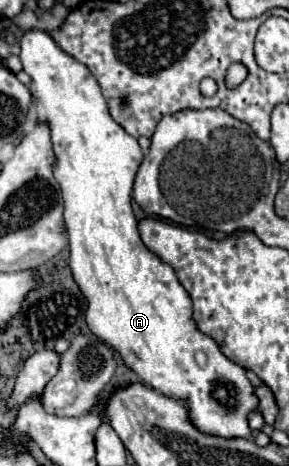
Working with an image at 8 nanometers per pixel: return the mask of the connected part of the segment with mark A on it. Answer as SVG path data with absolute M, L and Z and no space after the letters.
M39 28L27 30L19 40L19 48L23 70L31 76L29 90L33 96L35 118L37 122L47 124L51 132L55 154L53 176L65 202L63 220L71 246L69 266L77 286L89 302L87 326L97 338L113 346L145 384L165 396L185 402L189 416L199 430L205 430L207 434L221 434L223 438L251 438L247 414L257 408L257 398L245 376L245 368L229 362L229 358L217 350L217 344L193 326L193 318L189 314L189 294L185 294L185 288L177 282L173 268L165 266L151 250L147 250L139 236L137 218L131 208L133 180L143 160L137 140L125 134L125 130L111 118L99 82L89 68L65 54L47 32Z

